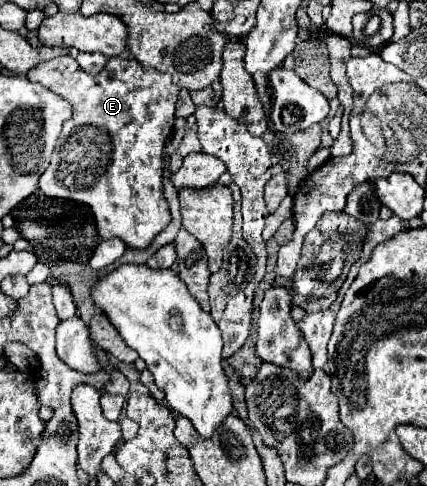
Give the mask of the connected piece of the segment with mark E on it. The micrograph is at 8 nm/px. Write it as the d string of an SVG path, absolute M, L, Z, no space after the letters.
M57 57L39 63L27 73L29 81L41 83L53 93L67 99L73 107L73 117L63 125L47 171L39 179L43 195L71 199L91 207L97 231L103 239L121 239L131 249L147 249L153 239L171 223L169 203L163 195L163 151L173 133L175 101L179 87L173 85L167 73L145 71L135 59L111 57L105 69L97 75L85 73L73 57Z

